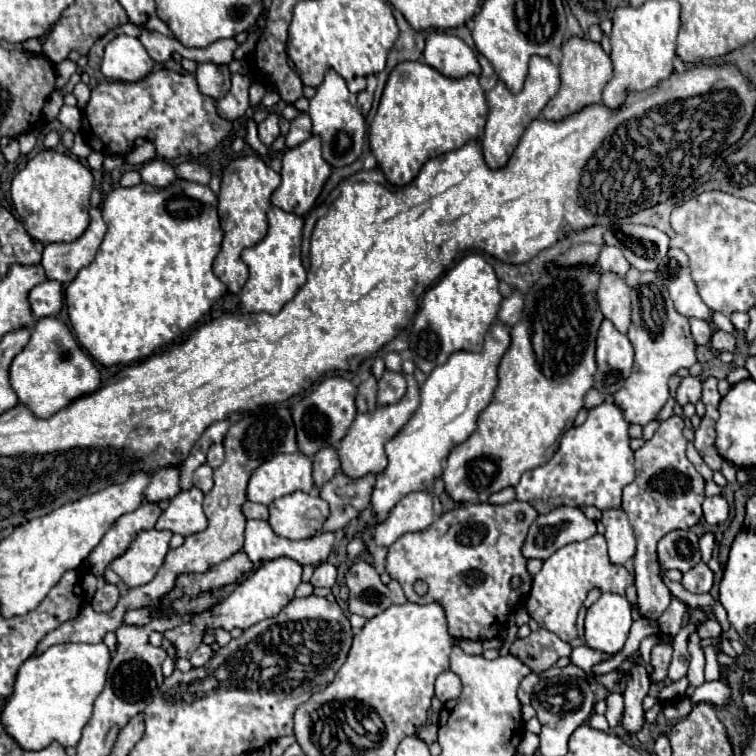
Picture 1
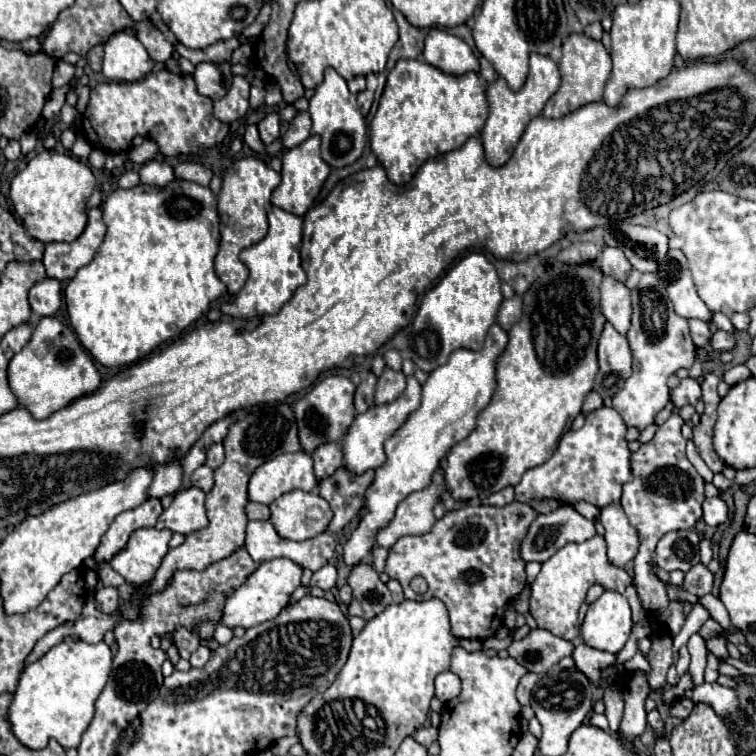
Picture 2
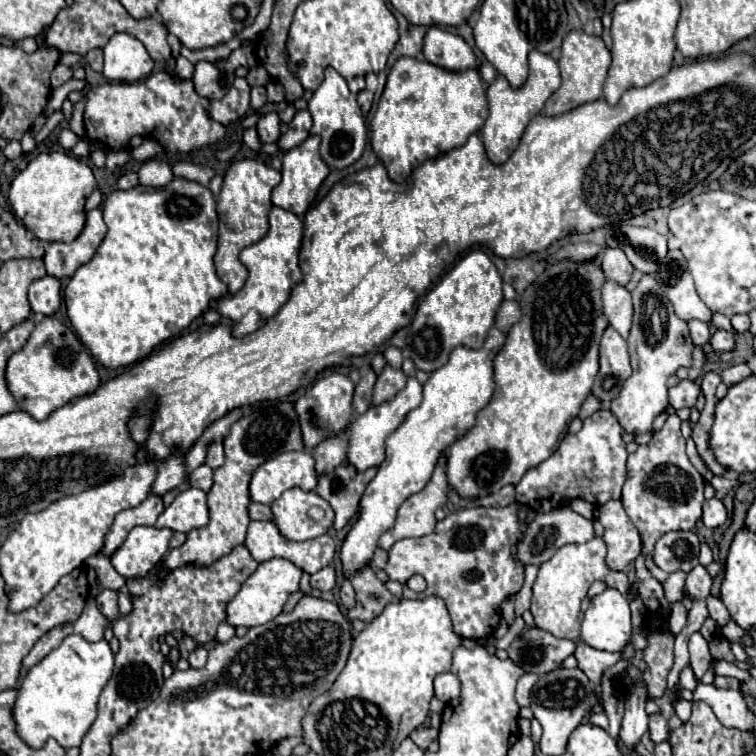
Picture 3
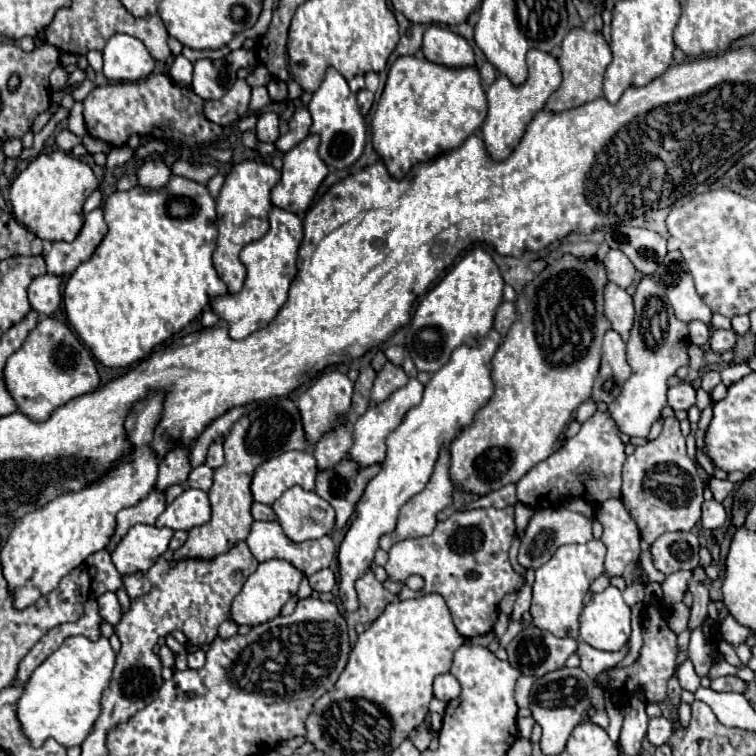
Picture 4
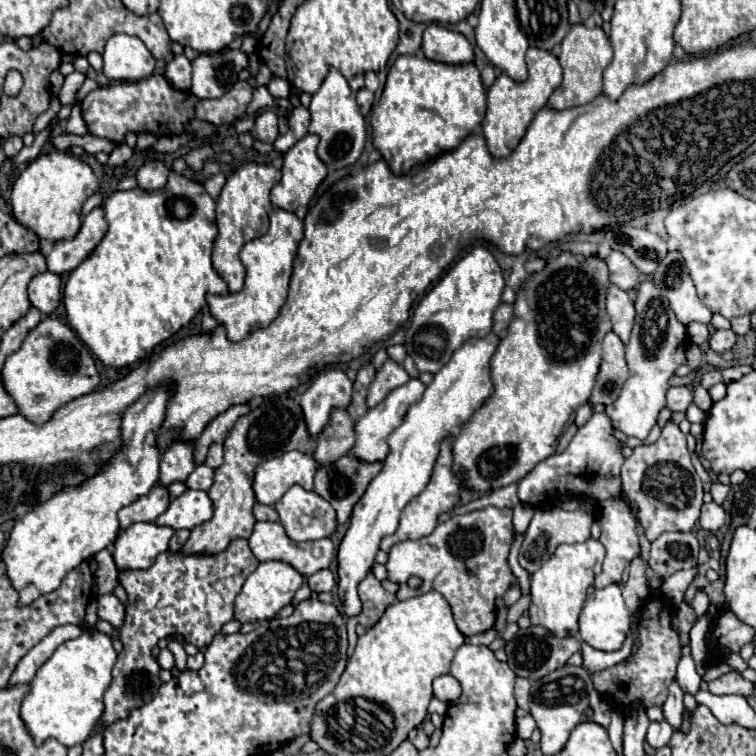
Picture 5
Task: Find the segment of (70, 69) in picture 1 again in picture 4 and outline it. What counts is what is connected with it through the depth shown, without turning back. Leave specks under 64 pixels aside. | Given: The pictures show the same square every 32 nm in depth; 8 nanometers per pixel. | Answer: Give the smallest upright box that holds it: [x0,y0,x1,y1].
[49,66,69,91]

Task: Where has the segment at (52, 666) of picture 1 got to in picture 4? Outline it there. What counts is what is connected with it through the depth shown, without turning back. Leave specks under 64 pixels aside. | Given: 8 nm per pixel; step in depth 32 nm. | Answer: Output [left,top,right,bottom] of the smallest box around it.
[18,636,116,748]

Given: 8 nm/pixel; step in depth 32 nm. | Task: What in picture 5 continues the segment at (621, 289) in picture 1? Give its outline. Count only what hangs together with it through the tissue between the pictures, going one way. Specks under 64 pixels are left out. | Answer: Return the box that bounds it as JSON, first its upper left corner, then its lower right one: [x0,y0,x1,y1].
[606,286,636,344]

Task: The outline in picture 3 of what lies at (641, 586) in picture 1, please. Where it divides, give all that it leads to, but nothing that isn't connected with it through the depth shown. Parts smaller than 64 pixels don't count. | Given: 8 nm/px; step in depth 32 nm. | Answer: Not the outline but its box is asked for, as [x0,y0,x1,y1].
[622,414,704,612]

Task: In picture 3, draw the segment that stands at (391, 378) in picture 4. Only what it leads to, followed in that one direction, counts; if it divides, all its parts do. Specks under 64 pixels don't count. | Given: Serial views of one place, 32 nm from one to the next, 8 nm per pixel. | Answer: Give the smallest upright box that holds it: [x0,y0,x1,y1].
[372,364,406,404]

